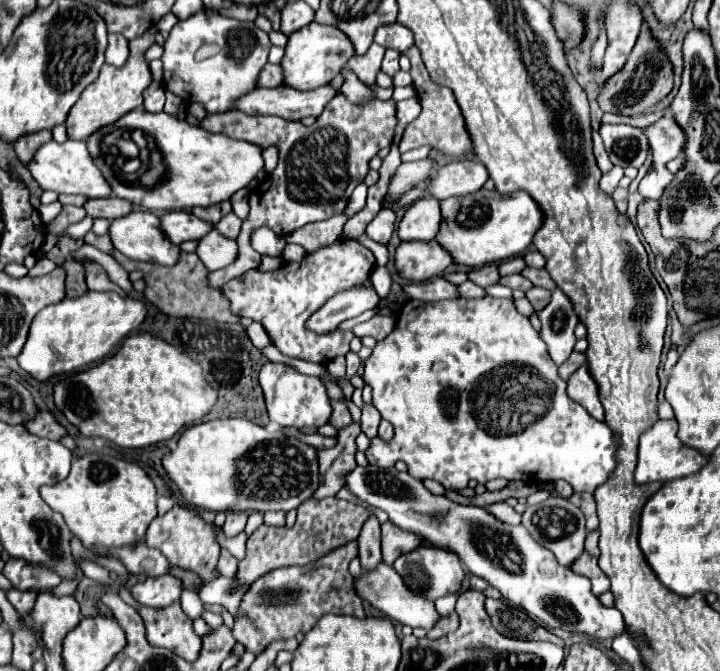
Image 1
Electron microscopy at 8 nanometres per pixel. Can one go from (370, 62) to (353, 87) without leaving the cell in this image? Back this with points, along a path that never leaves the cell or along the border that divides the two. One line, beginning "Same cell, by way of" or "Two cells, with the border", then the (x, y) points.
Two cells, with the border (345, 67), (348, 67), (351, 71), (354, 71), (354, 74), (356, 74), (356, 76), (358, 76), (358, 78), (363, 82), (363, 85), (367, 86)

